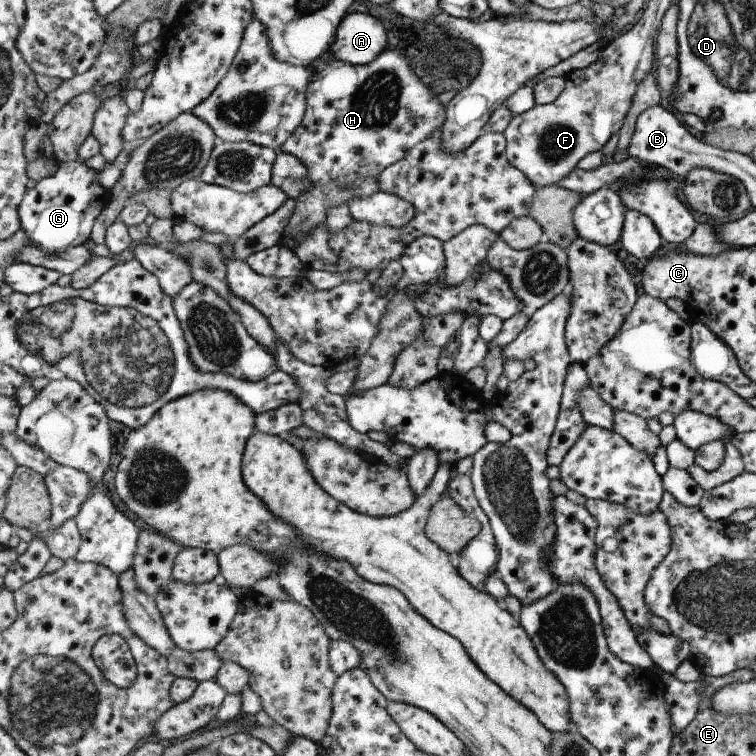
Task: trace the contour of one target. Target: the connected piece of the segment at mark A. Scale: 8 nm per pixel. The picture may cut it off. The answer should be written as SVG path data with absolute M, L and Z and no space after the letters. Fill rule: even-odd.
M349 13L339 25L331 55L354 65L373 62L387 50L384 22L366 13Z

